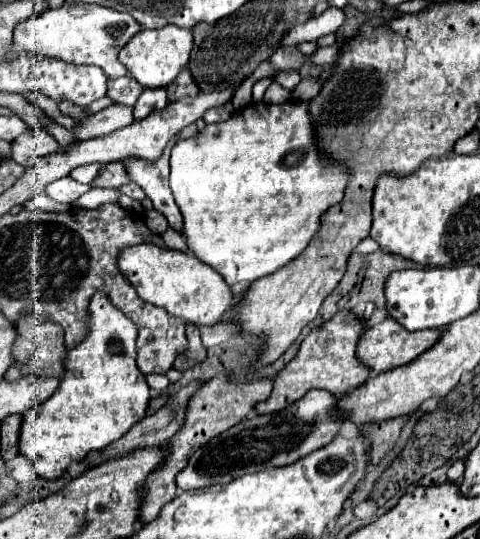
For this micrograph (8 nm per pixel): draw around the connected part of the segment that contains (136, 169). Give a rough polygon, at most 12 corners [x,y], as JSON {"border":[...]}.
{"border":[[184,127],[156,161],[126,159],[130,179],[144,189],[154,209],[182,231],[176,201],[168,187],[168,159],[176,141],[198,133]]}

